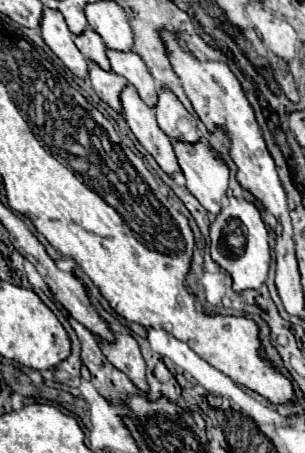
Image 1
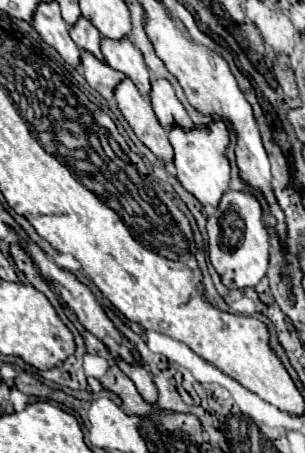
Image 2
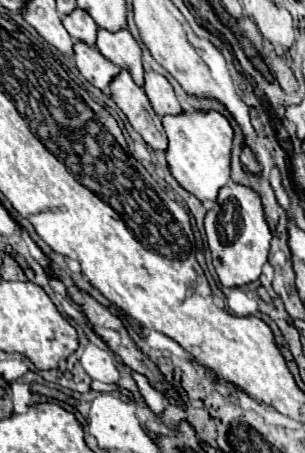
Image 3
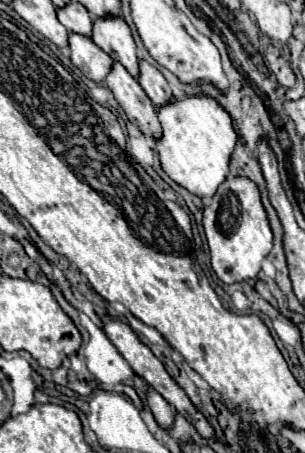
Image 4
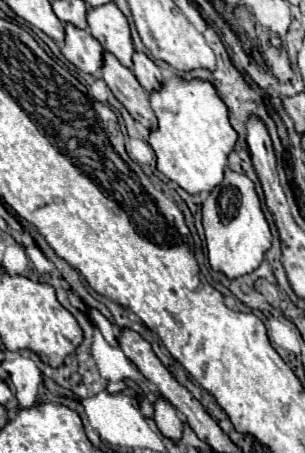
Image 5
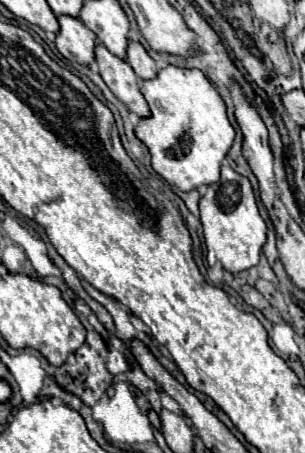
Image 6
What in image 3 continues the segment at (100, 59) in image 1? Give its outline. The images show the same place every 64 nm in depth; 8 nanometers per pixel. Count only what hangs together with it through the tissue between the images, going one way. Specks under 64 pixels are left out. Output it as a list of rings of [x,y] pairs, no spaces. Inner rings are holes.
[[[76,8],[70,16],[62,18],[64,22],[64,28],[68,30],[68,34],[76,40],[76,42],[84,42],[88,46],[94,46],[96,44],[96,32],[98,32],[98,26],[96,22],[88,16],[88,12]]]

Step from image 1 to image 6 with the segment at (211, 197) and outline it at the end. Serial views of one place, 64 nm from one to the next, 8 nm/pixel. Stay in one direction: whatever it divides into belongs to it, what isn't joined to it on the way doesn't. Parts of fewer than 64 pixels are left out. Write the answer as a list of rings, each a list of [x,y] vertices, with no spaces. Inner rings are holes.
[[[166,66],[154,80],[140,82],[152,116],[142,118],[136,136],[152,154],[152,168],[184,192],[220,180],[220,166],[234,142],[234,128],[226,118],[226,106],[216,88],[200,70]]]

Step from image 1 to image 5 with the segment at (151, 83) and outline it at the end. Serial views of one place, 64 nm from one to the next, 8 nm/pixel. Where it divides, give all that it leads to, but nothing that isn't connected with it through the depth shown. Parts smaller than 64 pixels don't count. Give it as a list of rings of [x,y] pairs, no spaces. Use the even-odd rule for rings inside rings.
[[[114,2],[100,8],[88,8],[88,30],[106,52],[114,54],[126,68],[132,68],[134,46],[130,26]]]

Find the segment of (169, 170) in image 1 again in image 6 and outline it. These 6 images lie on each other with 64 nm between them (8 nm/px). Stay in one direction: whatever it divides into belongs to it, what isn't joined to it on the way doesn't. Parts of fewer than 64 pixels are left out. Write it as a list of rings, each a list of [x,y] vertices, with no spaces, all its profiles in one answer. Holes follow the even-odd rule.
[[[102,44],[96,46],[96,62],[100,76],[112,94],[138,118],[148,118],[148,104],[140,92],[140,80],[134,70]]]

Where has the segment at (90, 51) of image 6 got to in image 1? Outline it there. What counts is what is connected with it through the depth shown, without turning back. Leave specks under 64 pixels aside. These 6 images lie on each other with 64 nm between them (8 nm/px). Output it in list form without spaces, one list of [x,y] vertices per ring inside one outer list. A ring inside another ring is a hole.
[[[90,62],[90,82],[102,102],[106,102],[114,112],[122,116],[122,104],[120,104],[120,92],[128,86],[128,82],[114,74],[114,72],[104,72],[98,64]]]

